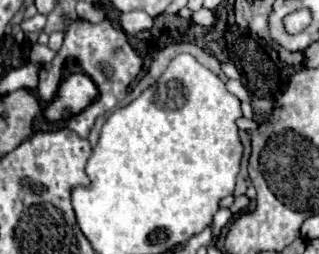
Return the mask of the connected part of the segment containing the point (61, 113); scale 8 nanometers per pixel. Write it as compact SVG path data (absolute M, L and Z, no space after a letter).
M74 73L66 77L64 83L60 83L54 99L46 105L44 115L48 121L64 121L84 111L84 107L88 107L88 103L92 103L96 95L98 91L92 79L88 79L88 75L84 73Z

